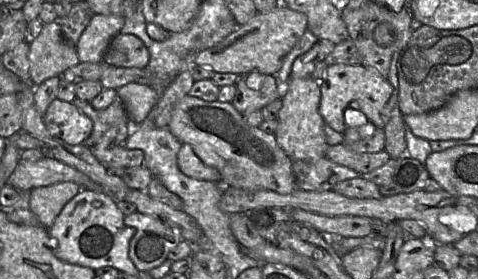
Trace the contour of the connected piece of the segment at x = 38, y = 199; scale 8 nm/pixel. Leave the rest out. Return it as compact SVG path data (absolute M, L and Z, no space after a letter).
M71 182L34 188L30 190L30 209L40 224L49 230L64 206L81 190Z

